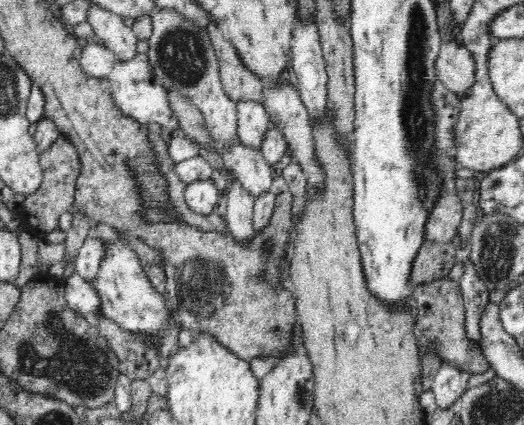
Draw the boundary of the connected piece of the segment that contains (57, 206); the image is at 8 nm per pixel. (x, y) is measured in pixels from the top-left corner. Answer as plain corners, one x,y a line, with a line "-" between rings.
61,134
46,151
40,152
39,164
43,169
43,180
34,193
25,197
18,210
19,218
31,232
52,232
58,229
60,215
74,207
76,181
80,175
80,158
76,146

